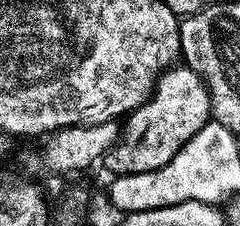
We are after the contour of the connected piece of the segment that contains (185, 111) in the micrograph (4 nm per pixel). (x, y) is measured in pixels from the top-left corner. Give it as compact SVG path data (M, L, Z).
M172 67L160 75L155 82L155 91L148 97L146 103L140 109L134 109L126 118L119 140L101 159L101 165L115 177L137 175L141 171L157 171L157 167L165 167L165 163L169 163L169 159L173 159L173 155L177 155L177 151L181 151L181 147L185 147L185 143L189 143L189 139L193 139L193 135L197 135L197 131L201 131L201 127L210 120L212 120L210 102L207 99L207 86L203 84L203 80L192 69Z

